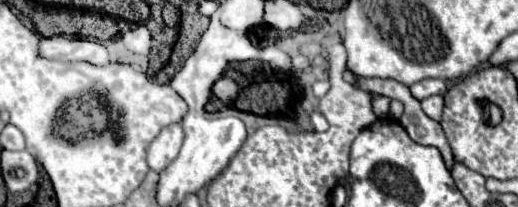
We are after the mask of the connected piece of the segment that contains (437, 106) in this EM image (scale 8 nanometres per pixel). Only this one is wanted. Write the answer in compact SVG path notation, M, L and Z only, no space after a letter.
M441 95L429 96L429 98L421 100L421 108L431 119L441 121L444 108L444 97Z

